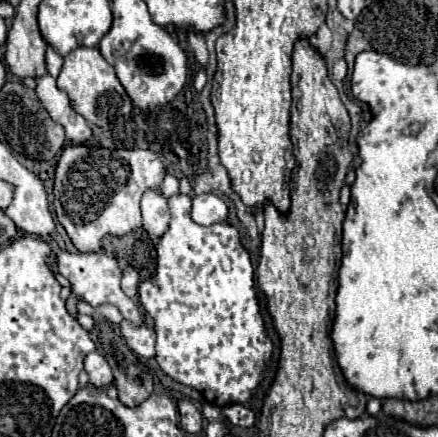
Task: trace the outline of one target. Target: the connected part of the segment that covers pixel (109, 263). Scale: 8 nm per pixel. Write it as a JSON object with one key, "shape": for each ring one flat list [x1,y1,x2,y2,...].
{"shape":[[58,252,56,256,56,266,58,266,58,272,70,282,72,286,72,296,66,300,66,310,76,318,78,316,78,308,76,308,76,302,78,300,84,300,88,302,90,306,102,306,102,304,114,304,120,312,128,314,128,320,134,324,134,326,140,326,142,324,142,316,140,316,140,308,138,304,128,298,122,288,120,288,120,280,122,280,122,272,120,272,120,266,118,266,118,260,114,256,108,256,104,252,94,252,94,254,82,254,82,252,76,252,76,254,70,254,70,252]]}

